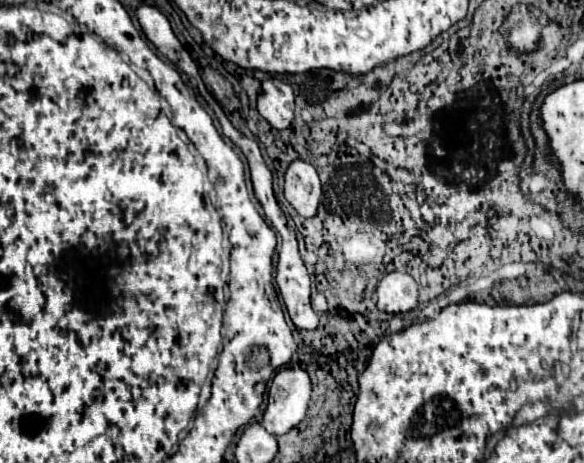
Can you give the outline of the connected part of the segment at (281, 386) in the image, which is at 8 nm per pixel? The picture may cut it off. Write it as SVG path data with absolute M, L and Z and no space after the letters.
M283 368L275 374L269 390L269 406L263 414L263 428L281 436L295 428L307 414L311 398L309 374L301 368Z

